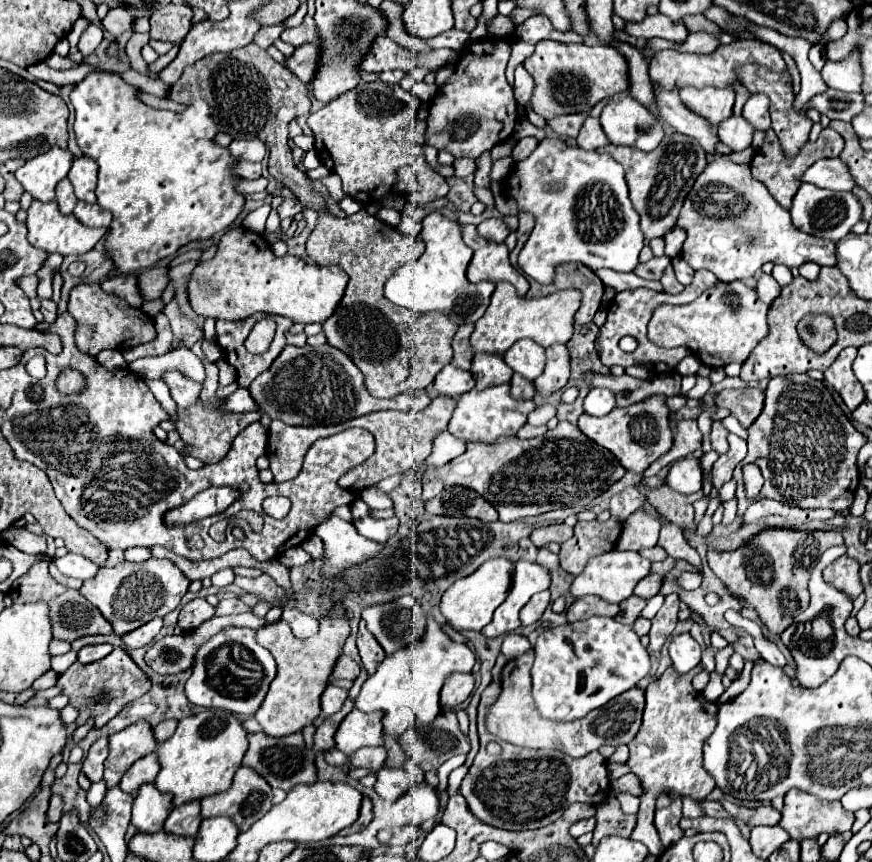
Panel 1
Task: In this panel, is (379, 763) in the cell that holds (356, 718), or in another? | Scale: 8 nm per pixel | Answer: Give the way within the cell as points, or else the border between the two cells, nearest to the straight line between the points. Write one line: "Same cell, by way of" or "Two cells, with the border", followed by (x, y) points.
Two cells, with the border (349, 759), (355, 754), (355, 751), (358, 751), (363, 747), (384, 746)

